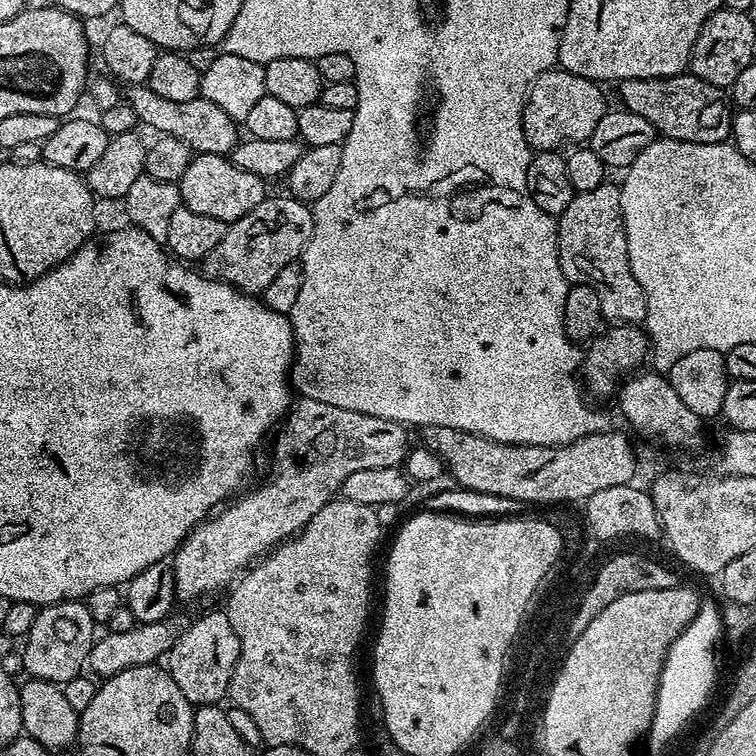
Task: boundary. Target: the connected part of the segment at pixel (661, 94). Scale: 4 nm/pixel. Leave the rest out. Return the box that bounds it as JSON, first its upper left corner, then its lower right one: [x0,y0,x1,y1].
[619,74,734,144]

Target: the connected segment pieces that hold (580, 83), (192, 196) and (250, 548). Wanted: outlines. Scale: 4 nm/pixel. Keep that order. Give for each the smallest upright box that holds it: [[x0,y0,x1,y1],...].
[[522,70,606,152],[178,154,266,225],[171,398,410,601]]

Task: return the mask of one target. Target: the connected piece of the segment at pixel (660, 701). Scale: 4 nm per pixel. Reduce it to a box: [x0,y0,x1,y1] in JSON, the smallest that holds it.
[646,596,723,752]

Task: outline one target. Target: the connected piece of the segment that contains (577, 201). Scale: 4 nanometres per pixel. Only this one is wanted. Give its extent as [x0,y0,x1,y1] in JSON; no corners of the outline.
[556,182,646,325]

